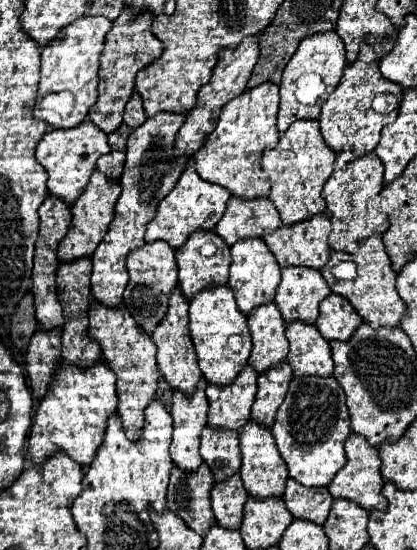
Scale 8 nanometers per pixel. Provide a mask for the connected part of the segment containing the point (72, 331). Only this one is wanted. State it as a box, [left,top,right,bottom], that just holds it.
[56,258,100,366]

